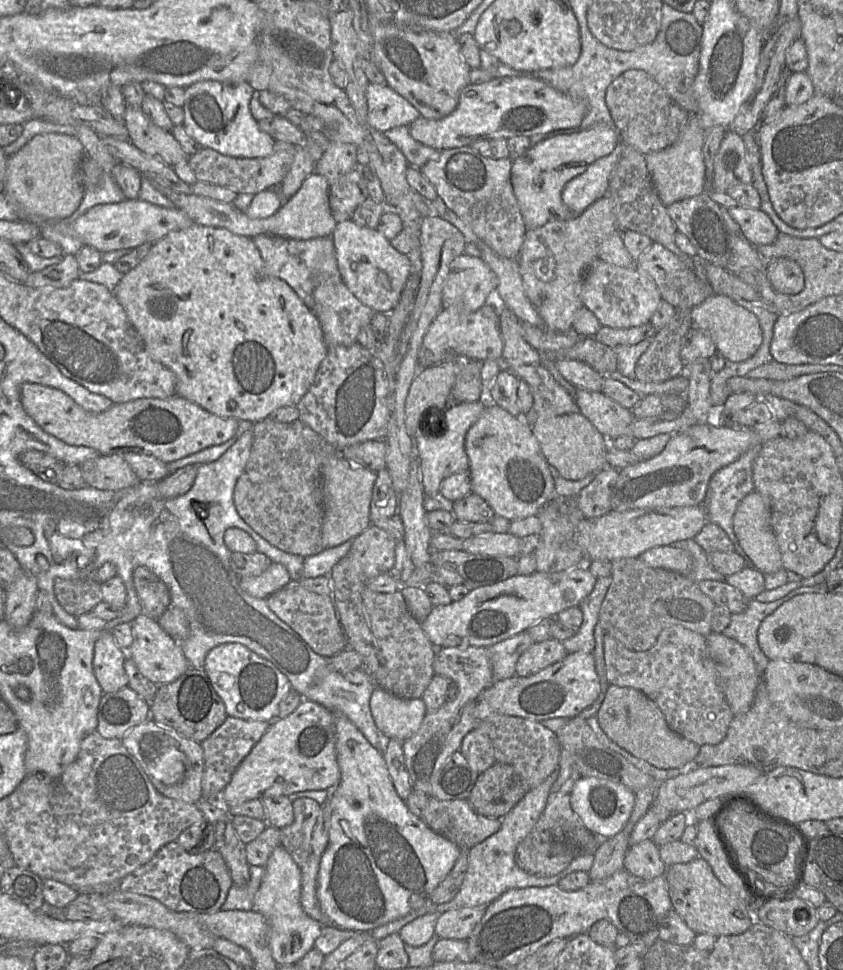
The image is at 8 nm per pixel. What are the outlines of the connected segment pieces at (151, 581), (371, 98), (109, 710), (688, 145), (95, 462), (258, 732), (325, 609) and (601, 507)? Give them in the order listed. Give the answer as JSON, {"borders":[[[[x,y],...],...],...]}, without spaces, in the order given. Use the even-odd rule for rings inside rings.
{"borders":[[[[139,566],[133,572],[133,584],[142,614],[158,620],[171,606],[168,587],[148,568]]],[[[369,83],[366,89],[367,122],[382,133],[409,126],[421,115],[404,97],[387,84]]],[[[129,686],[103,693],[98,706],[95,731],[106,739],[122,739],[134,726],[150,718],[150,702],[141,698]]],[[[688,114],[689,120],[686,128],[675,143],[646,155],[647,170],[661,202],[666,207],[706,192],[705,164],[702,154],[704,130],[700,126],[696,114]]],[[[121,454],[98,456],[79,466],[85,485],[100,490],[117,491],[140,482]]],[[[227,716],[224,723],[201,742],[204,758],[202,777],[203,799],[216,800],[219,797],[219,794],[230,782],[236,768],[261,739],[269,726],[270,723],[265,721],[244,720]]],[[[290,580],[284,587],[266,598],[266,602],[277,617],[298,633],[315,653],[329,658],[348,647],[331,596],[311,592],[302,587],[299,581]]],[[[607,466],[576,496],[579,509],[585,519],[600,517],[611,510],[611,492],[619,469]]]]}

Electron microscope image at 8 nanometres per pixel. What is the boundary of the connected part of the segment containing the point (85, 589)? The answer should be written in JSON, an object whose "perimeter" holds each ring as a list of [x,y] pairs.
{"perimeter":[[[57,578],[54,583],[54,594],[67,613],[79,617],[90,613],[102,601],[100,584],[95,578]]]}

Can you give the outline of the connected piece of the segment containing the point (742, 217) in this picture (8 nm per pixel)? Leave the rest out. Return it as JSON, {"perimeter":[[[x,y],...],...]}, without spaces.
{"perimeter":[[[738,205],[728,208],[728,214],[746,239],[756,247],[773,243],[780,233],[769,216],[760,209]]]}

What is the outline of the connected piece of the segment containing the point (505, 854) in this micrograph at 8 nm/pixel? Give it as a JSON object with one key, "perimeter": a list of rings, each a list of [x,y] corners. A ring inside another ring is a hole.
{"perimeter":[[[557,767],[557,769],[545,781],[535,788],[530,789],[523,799],[506,815],[504,815],[501,820],[501,827],[496,833],[467,850],[467,871],[458,893],[453,899],[442,904],[434,904],[431,901],[428,901],[424,906],[411,911],[406,916],[386,923],[371,931],[372,938],[379,941],[392,933],[399,933],[400,929],[404,925],[428,913],[438,912],[442,914],[449,909],[488,905],[509,889],[556,885],[562,878],[572,872],[588,872],[593,865],[593,854],[576,856],[562,872],[550,877],[537,877],[530,875],[520,869],[515,862],[516,848],[518,844],[531,832],[544,811],[550,789],[556,781],[558,774],[559,772]]]}

